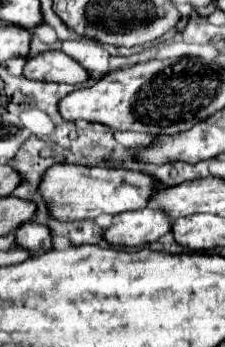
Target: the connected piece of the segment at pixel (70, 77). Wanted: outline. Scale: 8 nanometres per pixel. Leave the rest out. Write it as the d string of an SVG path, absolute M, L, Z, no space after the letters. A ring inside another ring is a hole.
M46 51L36 57L30 57L24 67L24 75L36 81L84 85L90 79L90 71L84 69L64 51Z

